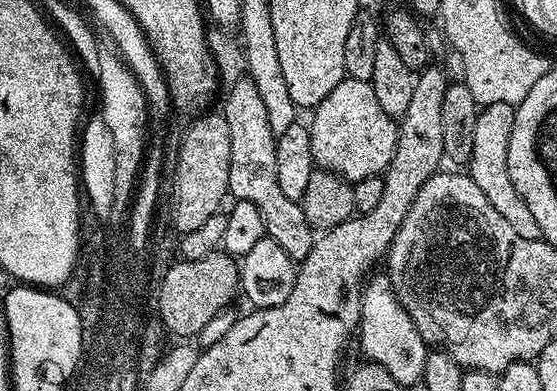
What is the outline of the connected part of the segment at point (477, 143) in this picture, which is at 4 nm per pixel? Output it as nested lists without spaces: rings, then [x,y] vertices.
[[[490,103],[479,110],[474,130],[473,154],[470,155],[466,172],[474,179],[474,184],[480,188],[482,195],[486,195],[490,207],[494,207],[494,211],[498,211],[498,215],[502,215],[502,219],[510,223],[510,228],[515,233],[522,235],[522,239],[538,241],[541,240],[538,222],[535,221],[530,207],[526,207],[526,203],[518,195],[518,191],[514,191],[514,183],[510,183],[508,152],[515,114],[516,106],[510,103]]]

